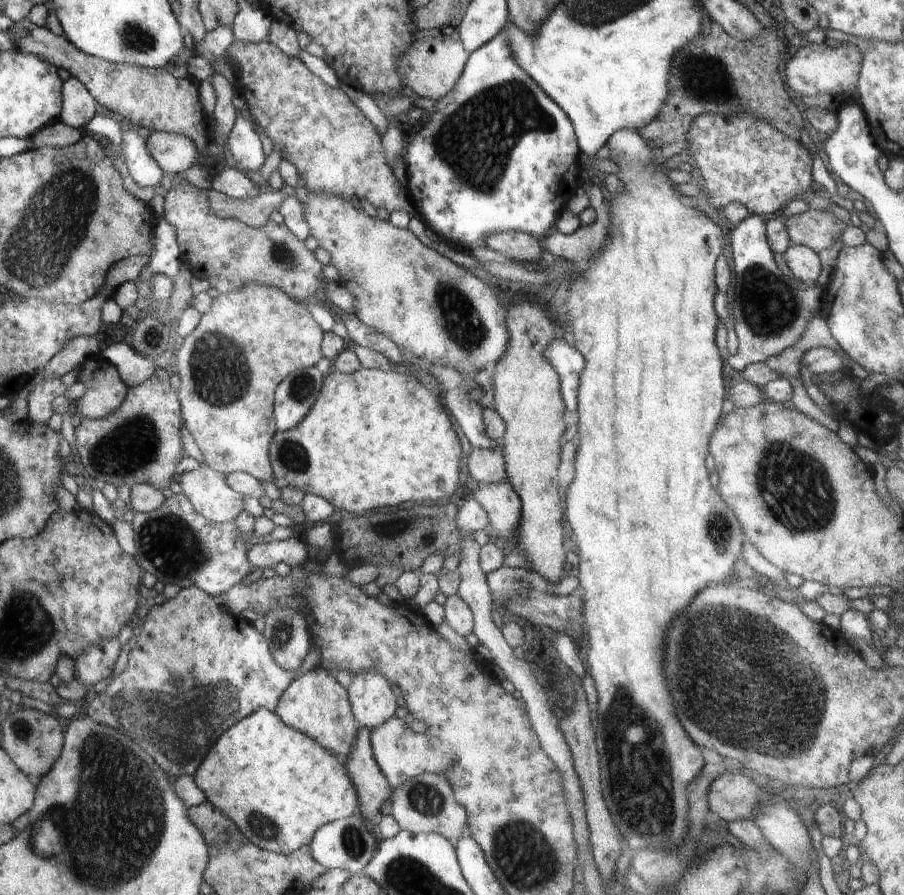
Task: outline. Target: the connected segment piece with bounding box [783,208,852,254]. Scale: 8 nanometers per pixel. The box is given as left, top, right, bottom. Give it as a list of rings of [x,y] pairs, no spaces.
[[[810,208],[798,215],[788,216],[783,222],[791,242],[809,246],[816,254],[819,254],[822,250],[829,248],[833,242],[841,241],[842,238],[840,236],[842,236],[842,232],[850,230],[852,227],[851,225],[847,226],[846,223],[838,219],[833,211]]]

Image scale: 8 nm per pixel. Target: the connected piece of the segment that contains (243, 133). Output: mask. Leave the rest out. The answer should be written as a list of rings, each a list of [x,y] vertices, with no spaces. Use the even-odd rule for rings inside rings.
[[[236,112],[236,120],[227,138],[228,150],[236,160],[237,170],[250,174],[258,172],[266,160],[262,142],[252,122]]]

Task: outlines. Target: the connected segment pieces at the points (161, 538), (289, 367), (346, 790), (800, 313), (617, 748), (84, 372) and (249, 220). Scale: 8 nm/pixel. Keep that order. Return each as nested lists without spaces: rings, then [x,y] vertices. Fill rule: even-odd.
[[[184,493],[173,494],[152,512],[136,513],[131,526],[136,560],[145,572],[154,574],[165,585],[193,586],[212,597],[219,596],[239,585],[254,570],[247,554],[255,537],[242,537],[236,520],[216,524],[196,514]]]
[[[248,282],[236,292],[213,298],[210,309],[201,314],[194,332],[184,339],[170,363],[174,366],[176,360],[176,366],[171,371],[180,374],[177,396],[182,404],[183,426],[194,437],[206,465],[225,474],[246,472],[258,480],[272,481],[268,448],[278,431],[273,414],[274,390],[290,372],[314,367],[323,357],[321,342],[324,333],[305,305],[290,300],[283,290],[274,286]]]
[[[258,708],[224,732],[214,748],[203,757],[194,782],[214,808],[232,818],[252,844],[283,855],[308,845],[314,833],[330,821],[356,814],[358,798],[345,766],[310,736],[286,726],[275,712]]]
[[[749,215],[741,220],[732,232],[731,244],[736,274],[731,319],[738,336],[738,352],[727,354],[725,361],[738,372],[748,364],[765,362],[770,356],[782,354],[787,346],[797,344],[814,312],[821,307],[823,291],[820,286],[808,286],[780,271],[760,216]]]
[[[618,130],[618,132],[614,132],[614,134],[612,134],[610,140],[607,142],[608,146],[610,146],[610,160],[615,162],[616,166],[618,166],[617,178],[620,180],[620,184],[622,184],[622,192],[617,195],[608,195],[610,210],[612,210],[612,212],[610,212],[608,236],[606,236],[608,240],[606,240],[604,248],[594,256],[594,260],[592,260],[589,265],[584,265],[584,272],[582,272],[582,274],[576,278],[576,282],[570,286],[566,300],[568,309],[567,318],[570,320],[570,331],[572,332],[572,336],[574,336],[574,346],[576,346],[576,350],[584,356],[586,366],[584,366],[584,370],[582,370],[582,374],[580,374],[580,386],[578,386],[578,416],[580,416],[580,418],[578,418],[578,432],[580,432],[580,444],[578,444],[578,450],[576,450],[574,478],[572,478],[572,482],[570,482],[570,484],[566,486],[566,490],[564,490],[564,498],[566,498],[566,508],[564,509],[566,512],[563,512],[563,516],[566,516],[566,520],[568,520],[570,528],[572,528],[574,536],[576,536],[578,548],[580,548],[578,584],[580,584],[580,588],[582,588],[584,620],[588,622],[588,624],[586,624],[586,634],[588,634],[588,652],[583,656],[583,659],[585,660],[586,668],[589,670],[590,674],[592,674],[594,686],[596,686],[596,694],[598,694],[596,718],[598,718],[598,722],[602,722],[602,724],[600,724],[600,732],[604,734],[604,736],[600,734],[600,736],[596,736],[595,738],[596,746],[598,746],[597,751],[598,754],[600,754],[600,790],[602,790],[602,796],[604,796],[604,800],[606,800],[606,808],[608,808],[608,812],[610,812],[610,816],[612,816],[612,820],[614,820],[614,826],[620,830],[622,845],[624,847],[625,855],[628,856],[627,858],[630,858],[630,855],[634,854],[634,852],[640,852],[640,848],[676,850],[676,848],[678,848],[678,844],[680,844],[682,840],[688,840],[688,830],[690,830],[690,820],[688,820],[688,816],[690,816],[690,814],[688,814],[688,812],[690,812],[690,804],[688,804],[688,794],[686,794],[686,790],[688,790],[688,784],[690,784],[690,782],[700,774],[700,770],[702,770],[705,762],[699,747],[697,745],[694,746],[694,742],[688,738],[686,730],[682,728],[682,724],[678,722],[678,718],[676,718],[676,714],[674,714],[674,702],[672,702],[670,688],[668,688],[666,674],[664,674],[664,662],[662,662],[662,658],[664,658],[664,650],[662,650],[662,646],[664,646],[664,636],[666,636],[666,630],[670,628],[672,618],[674,618],[674,616],[678,616],[682,610],[686,610],[686,608],[690,606],[690,602],[698,596],[698,592],[700,592],[700,590],[704,590],[704,588],[706,588],[706,586],[710,586],[710,584],[722,584],[722,582],[726,582],[728,578],[732,578],[732,574],[736,572],[736,568],[734,568],[734,566],[736,566],[736,560],[738,560],[738,558],[740,558],[740,560],[738,560],[738,564],[740,564],[740,566],[742,565],[742,556],[740,552],[742,552],[742,542],[746,539],[744,532],[742,532],[742,526],[740,526],[738,518],[734,516],[732,508],[724,502],[724,498],[722,498],[722,496],[718,494],[718,490],[712,486],[712,482],[710,482],[710,478],[708,478],[708,468],[706,468],[706,464],[704,464],[704,460],[706,460],[706,456],[708,456],[708,440],[710,440],[710,434],[714,432],[718,418],[720,418],[723,413],[724,386],[726,384],[726,381],[722,378],[722,361],[724,356],[719,352],[718,346],[716,346],[716,329],[718,328],[719,319],[714,311],[714,294],[717,292],[715,264],[718,256],[720,256],[723,246],[722,230],[719,226],[714,224],[710,218],[706,218],[704,214],[700,214],[700,212],[698,212],[698,208],[694,210],[694,206],[692,206],[692,204],[690,204],[690,206],[688,206],[688,204],[684,204],[684,196],[682,196],[682,194],[672,186],[672,182],[666,178],[666,174],[664,174],[664,166],[662,166],[662,164],[654,164],[654,162],[652,162],[652,158],[654,158],[654,146],[650,146],[650,144],[640,136],[639,132],[640,131],[634,132],[634,130]]]
[[[99,354],[88,356],[76,369],[78,414],[101,419],[112,416],[127,396],[127,385],[116,366]]]
[[[213,188],[204,190],[204,192],[206,192],[210,212],[216,218],[238,218],[250,228],[260,228],[276,217],[276,211],[284,200],[284,194],[280,191],[273,191],[271,188],[264,194],[252,198],[231,197]]]

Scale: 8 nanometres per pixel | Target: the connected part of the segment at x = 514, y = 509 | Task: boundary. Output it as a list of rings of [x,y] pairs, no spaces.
[[[508,477],[492,484],[478,483],[478,488],[474,490],[474,498],[488,512],[489,530],[493,538],[497,538],[507,549],[507,543],[512,540],[522,516],[520,497],[516,494]]]

